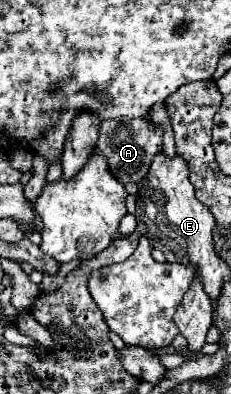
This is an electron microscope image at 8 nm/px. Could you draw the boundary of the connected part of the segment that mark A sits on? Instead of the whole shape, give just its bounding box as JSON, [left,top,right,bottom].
[96,118,162,184]

